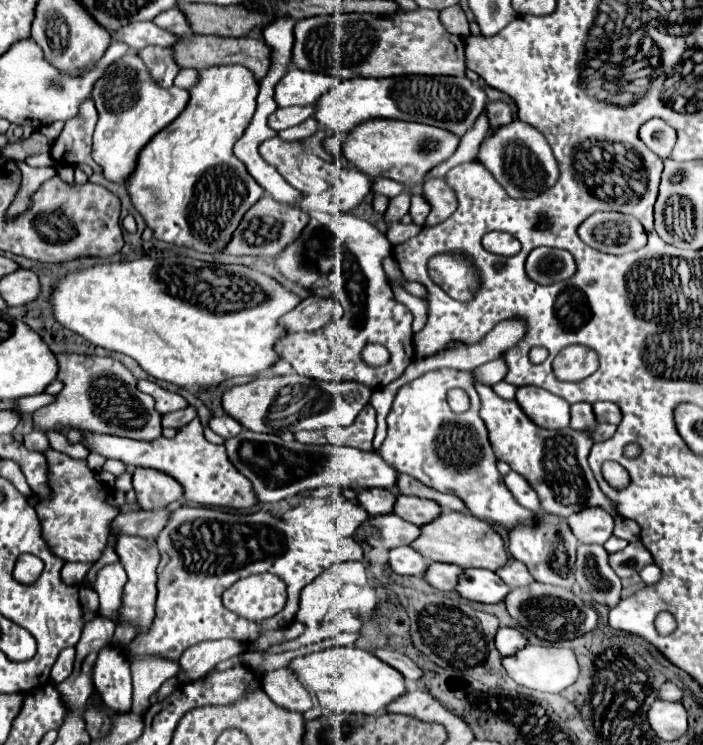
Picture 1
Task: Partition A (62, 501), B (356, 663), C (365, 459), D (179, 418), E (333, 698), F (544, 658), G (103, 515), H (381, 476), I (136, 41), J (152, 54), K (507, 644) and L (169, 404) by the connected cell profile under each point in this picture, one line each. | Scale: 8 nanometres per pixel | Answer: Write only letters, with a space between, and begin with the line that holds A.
A G
B E
C H
D
F
I
J
K
L

